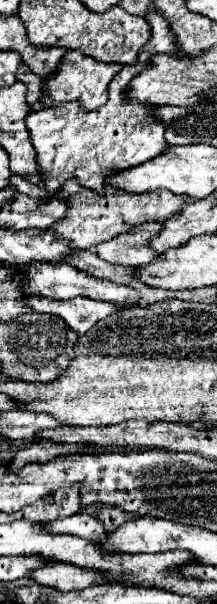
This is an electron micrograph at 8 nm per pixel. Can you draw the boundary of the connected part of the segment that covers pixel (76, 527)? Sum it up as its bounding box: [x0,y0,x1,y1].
[48,513,104,541]

